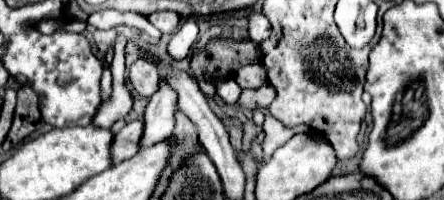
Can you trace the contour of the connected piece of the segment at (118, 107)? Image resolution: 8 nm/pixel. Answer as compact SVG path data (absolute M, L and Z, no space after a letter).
M123 35L115 39L115 57L111 63L113 93L111 93L111 99L99 107L99 113L93 119L93 125L97 127L111 127L117 119L127 117L129 111L133 109L134 99L125 87L125 59L123 59L125 43L127 39Z

